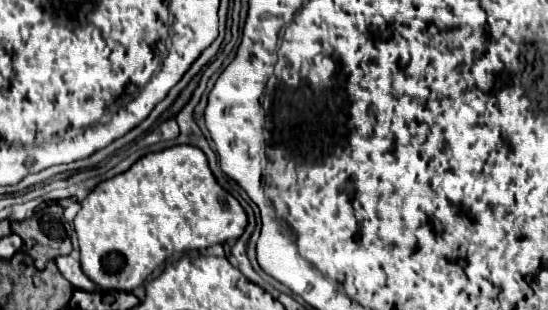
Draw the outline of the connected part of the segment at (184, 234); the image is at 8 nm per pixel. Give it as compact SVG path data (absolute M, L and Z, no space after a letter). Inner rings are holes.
M191 144L145 154L127 172L95 186L75 216L85 274L105 290L123 292L141 286L171 254L237 240L245 226L245 210L217 184L205 154Z

